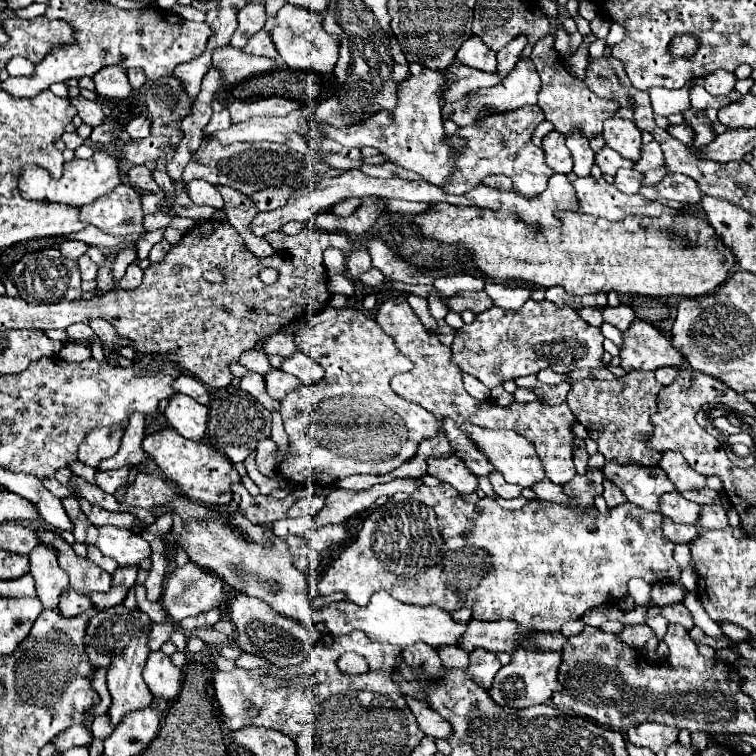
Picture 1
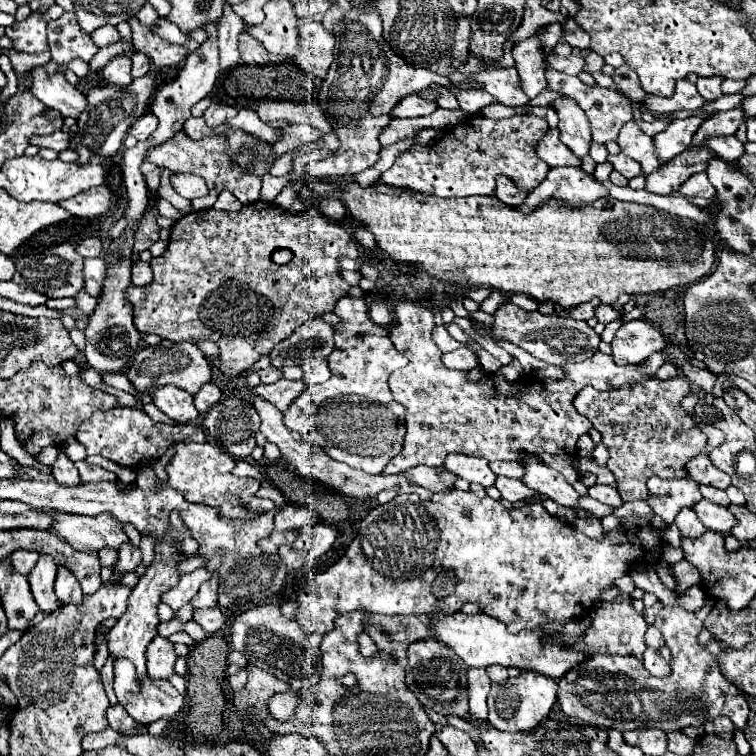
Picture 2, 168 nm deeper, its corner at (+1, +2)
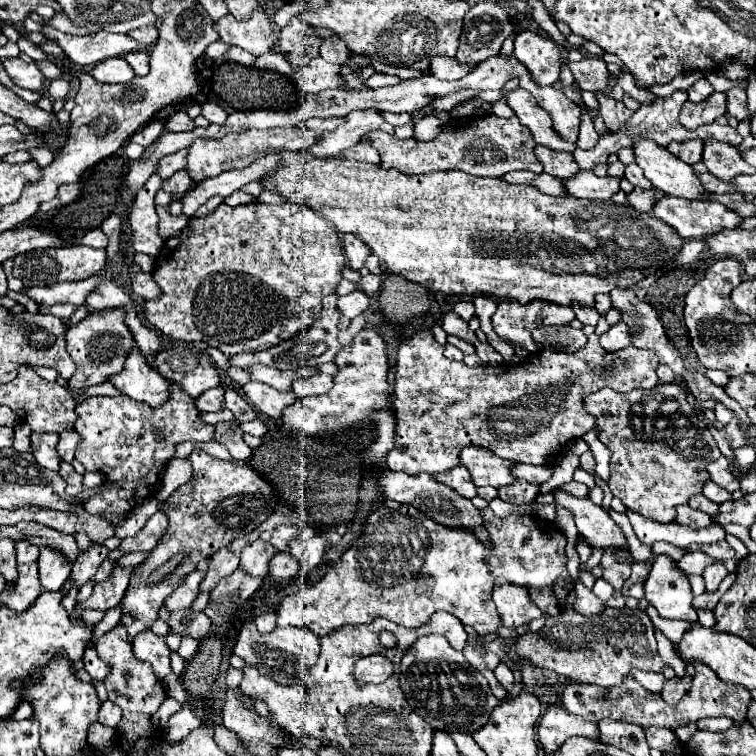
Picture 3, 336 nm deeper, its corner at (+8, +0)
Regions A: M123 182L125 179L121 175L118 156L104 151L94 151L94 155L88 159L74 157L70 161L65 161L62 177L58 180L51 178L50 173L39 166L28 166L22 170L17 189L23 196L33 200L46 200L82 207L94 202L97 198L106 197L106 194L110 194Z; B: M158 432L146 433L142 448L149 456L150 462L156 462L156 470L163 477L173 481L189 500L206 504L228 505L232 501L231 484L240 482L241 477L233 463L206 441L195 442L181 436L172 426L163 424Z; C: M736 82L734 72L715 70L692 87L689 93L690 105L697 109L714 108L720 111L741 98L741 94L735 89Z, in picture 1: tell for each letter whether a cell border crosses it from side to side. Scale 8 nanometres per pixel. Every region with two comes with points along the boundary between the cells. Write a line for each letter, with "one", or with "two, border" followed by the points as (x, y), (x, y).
A: one
B: one
C: two, border (700, 81), (703, 87), (714, 95), (726, 94), (734, 89)

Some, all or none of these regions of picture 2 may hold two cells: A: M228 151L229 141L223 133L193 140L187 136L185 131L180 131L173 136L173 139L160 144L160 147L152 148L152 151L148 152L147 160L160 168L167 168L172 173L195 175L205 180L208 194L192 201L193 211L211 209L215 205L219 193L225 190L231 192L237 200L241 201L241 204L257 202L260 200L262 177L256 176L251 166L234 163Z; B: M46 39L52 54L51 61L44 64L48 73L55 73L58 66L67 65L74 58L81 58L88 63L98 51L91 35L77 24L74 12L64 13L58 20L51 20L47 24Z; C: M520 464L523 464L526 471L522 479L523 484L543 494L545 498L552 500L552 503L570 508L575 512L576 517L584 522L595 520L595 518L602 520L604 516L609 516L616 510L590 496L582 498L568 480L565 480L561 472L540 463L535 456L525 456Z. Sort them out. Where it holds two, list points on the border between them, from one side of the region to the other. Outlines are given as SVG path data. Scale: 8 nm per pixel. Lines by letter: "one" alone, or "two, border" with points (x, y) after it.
A: one
B: one
C: two, border (581, 497), (579, 502), (595, 517)

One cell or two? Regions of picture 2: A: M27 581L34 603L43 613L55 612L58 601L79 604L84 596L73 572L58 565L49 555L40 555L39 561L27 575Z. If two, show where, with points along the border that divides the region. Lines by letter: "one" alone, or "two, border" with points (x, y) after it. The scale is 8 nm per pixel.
A: two, border (58, 565), (56, 567), (56, 574), (53, 577), (53, 594), (58, 600)

